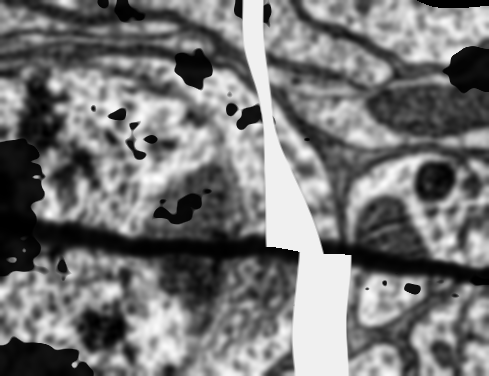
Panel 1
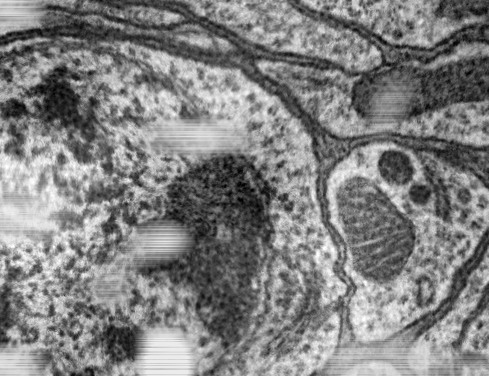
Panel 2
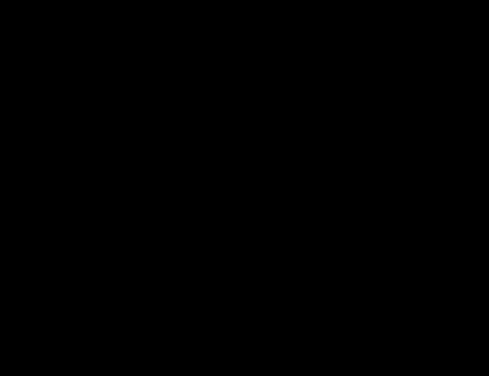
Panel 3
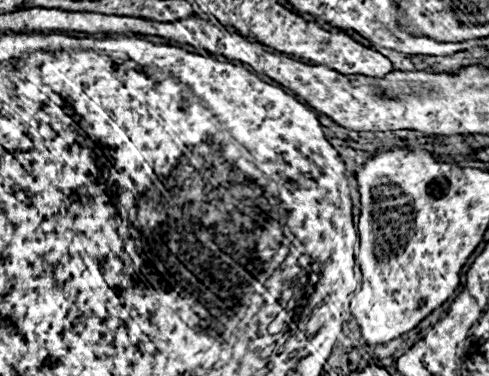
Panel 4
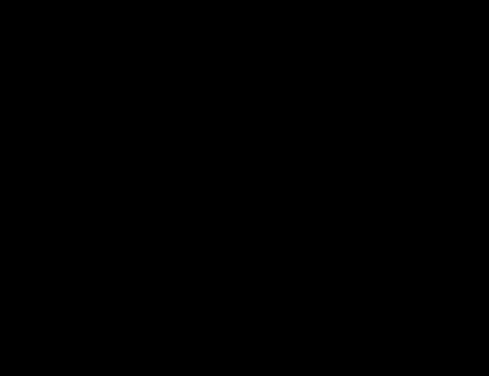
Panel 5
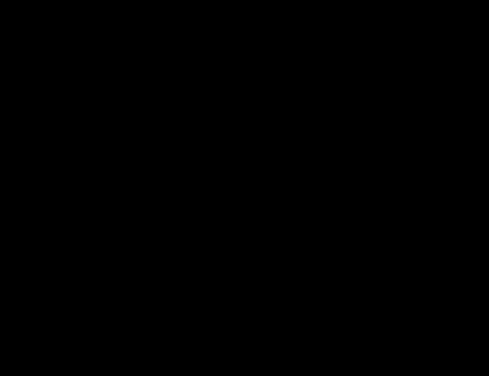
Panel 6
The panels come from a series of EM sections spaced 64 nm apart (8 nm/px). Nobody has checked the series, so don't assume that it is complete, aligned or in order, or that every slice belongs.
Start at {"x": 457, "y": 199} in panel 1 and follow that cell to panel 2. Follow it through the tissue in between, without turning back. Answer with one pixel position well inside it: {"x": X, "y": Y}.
{"x": 433, "y": 211}

